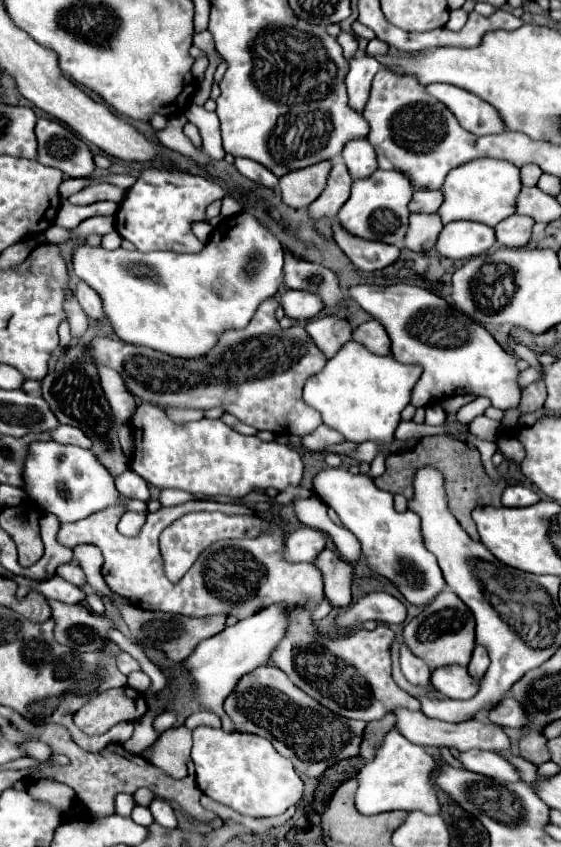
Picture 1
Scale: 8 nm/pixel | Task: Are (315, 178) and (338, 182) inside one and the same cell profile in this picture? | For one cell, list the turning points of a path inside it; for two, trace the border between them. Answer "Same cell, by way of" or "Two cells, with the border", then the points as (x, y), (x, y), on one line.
Two cells, with the border (307, 208), (325, 190), (332, 162)

